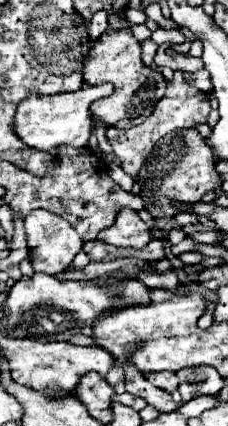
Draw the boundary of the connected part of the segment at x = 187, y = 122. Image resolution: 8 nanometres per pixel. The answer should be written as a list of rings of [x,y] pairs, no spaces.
[[[181,74],[181,80],[175,82],[177,88],[175,88],[175,94],[167,94],[161,98],[161,102],[157,102],[153,114],[139,126],[133,126],[133,130],[117,130],[117,128],[107,128],[105,136],[109,140],[109,144],[113,146],[113,152],[115,156],[123,162],[123,170],[129,174],[129,176],[137,176],[143,162],[145,162],[145,156],[151,152],[151,148],[155,146],[155,142],[159,138],[163,138],[165,134],[173,132],[173,130],[179,130],[179,128],[195,128],[197,124],[203,124],[207,122],[207,116],[211,112],[211,106],[209,106],[209,94],[197,90],[195,86],[187,84],[187,80],[183,78]]]

